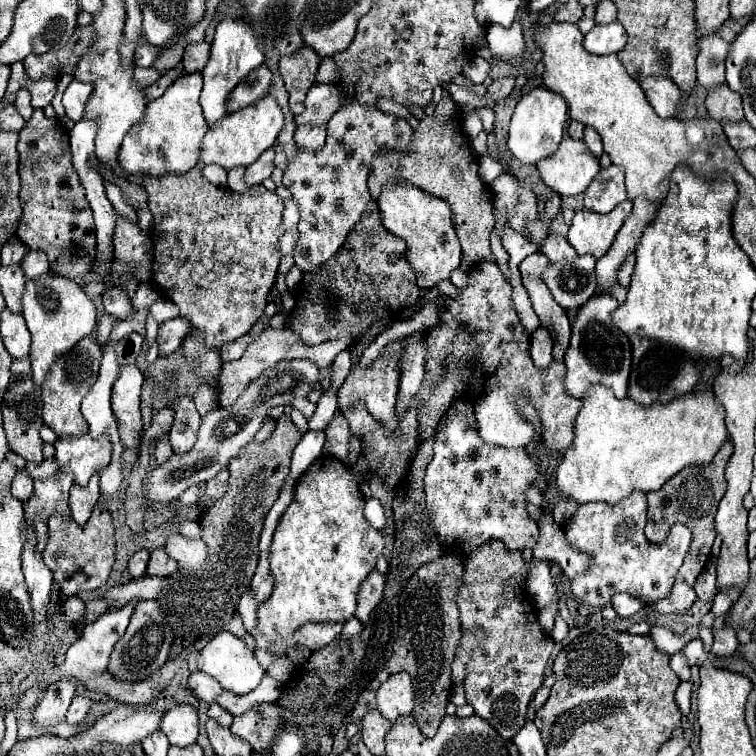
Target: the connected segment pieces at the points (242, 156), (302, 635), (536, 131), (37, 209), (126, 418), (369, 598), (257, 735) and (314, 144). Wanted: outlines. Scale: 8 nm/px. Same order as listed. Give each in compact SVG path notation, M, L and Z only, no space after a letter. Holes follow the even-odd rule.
M269 94L263 100L243 110L227 114L219 124L215 124L215 128L209 128L201 146L201 162L219 164L225 170L231 170L235 166L249 166L261 156L261 152L265 152L275 144L275 138L281 132L281 126L283 126L283 112L275 96Z
M325 622L325 624L305 624L299 634L295 634L295 644L303 644L309 650L317 650L327 646L339 632L341 622ZM315 644L315 646L313 646Z
M535 88L517 102L517 108L509 124L507 146L519 162L537 164L541 158L547 158L557 150L565 132L565 124L567 124L565 100L547 88Z
M35 110L31 120L19 132L21 164L21 224L17 238L29 250L43 250L49 258L51 272L85 284L91 276L91 262L95 256L93 212L87 204L83 186L71 164L71 146L67 130L57 118L47 118L43 110Z
M121 366L119 376L115 380L115 390L111 396L113 414L119 424L121 442L125 448L139 452L141 444L141 412L139 412L139 396L141 396L143 374L137 366Z
M373 568L367 574L367 578L361 582L359 596L357 596L357 612L355 612L355 616L359 616L359 620L363 624L369 620L371 610L381 602L383 586L385 586L385 576L377 568Z
M257 704L245 714L233 718L231 732L247 740L253 752L265 752L277 728L283 724L283 714L287 716L289 712L279 704Z
M325 124L299 126L295 132L295 142L305 150L321 150L325 144Z

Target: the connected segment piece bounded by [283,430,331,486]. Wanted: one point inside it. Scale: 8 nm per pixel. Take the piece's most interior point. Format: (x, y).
(310, 447)

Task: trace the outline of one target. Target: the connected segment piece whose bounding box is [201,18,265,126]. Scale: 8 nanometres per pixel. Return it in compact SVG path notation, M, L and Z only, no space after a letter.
M225 18L217 24L215 38L211 44L211 60L203 70L203 92L201 92L201 106L209 126L219 122L227 114L229 94L251 70L261 66L263 60L265 60L263 48L259 48L259 40L255 40L249 24L235 18Z

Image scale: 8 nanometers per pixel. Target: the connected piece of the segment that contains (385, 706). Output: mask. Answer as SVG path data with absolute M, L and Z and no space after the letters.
M407 672L391 674L377 690L377 706L389 722L395 722L403 714L411 714L415 706L413 678Z

